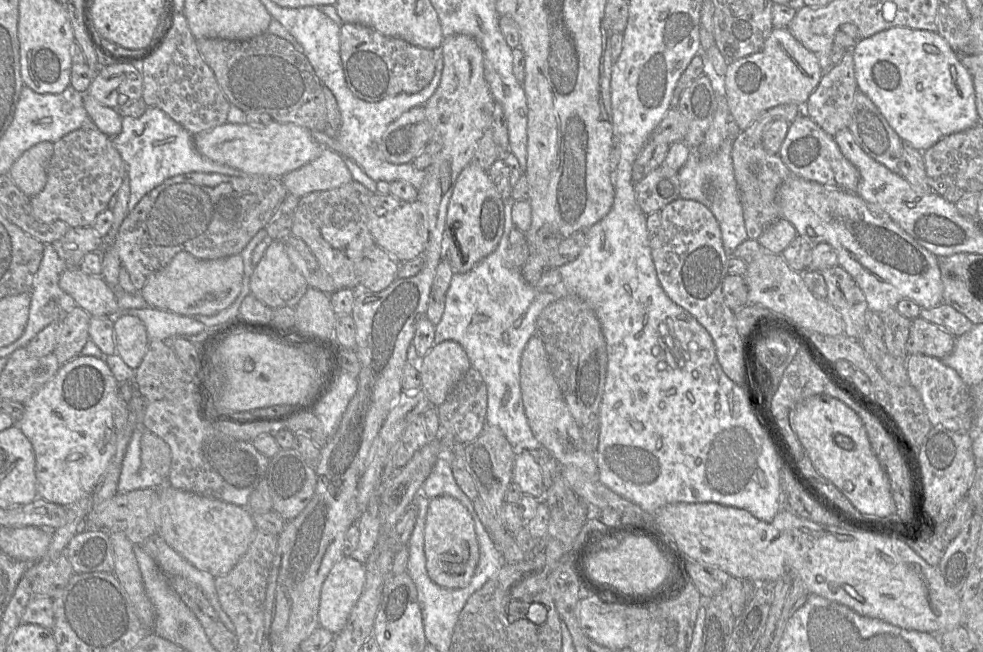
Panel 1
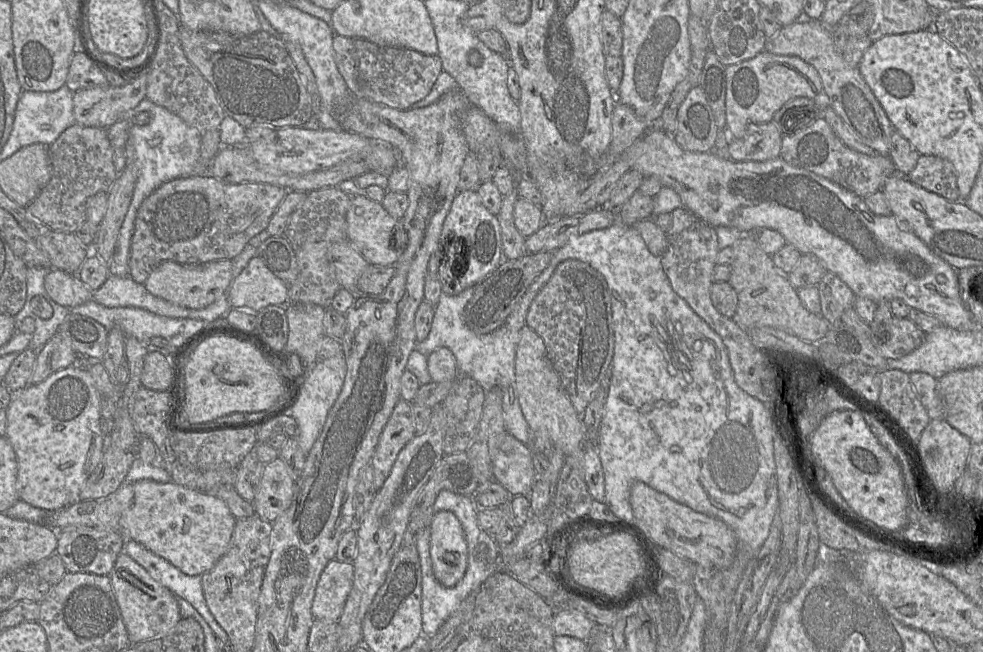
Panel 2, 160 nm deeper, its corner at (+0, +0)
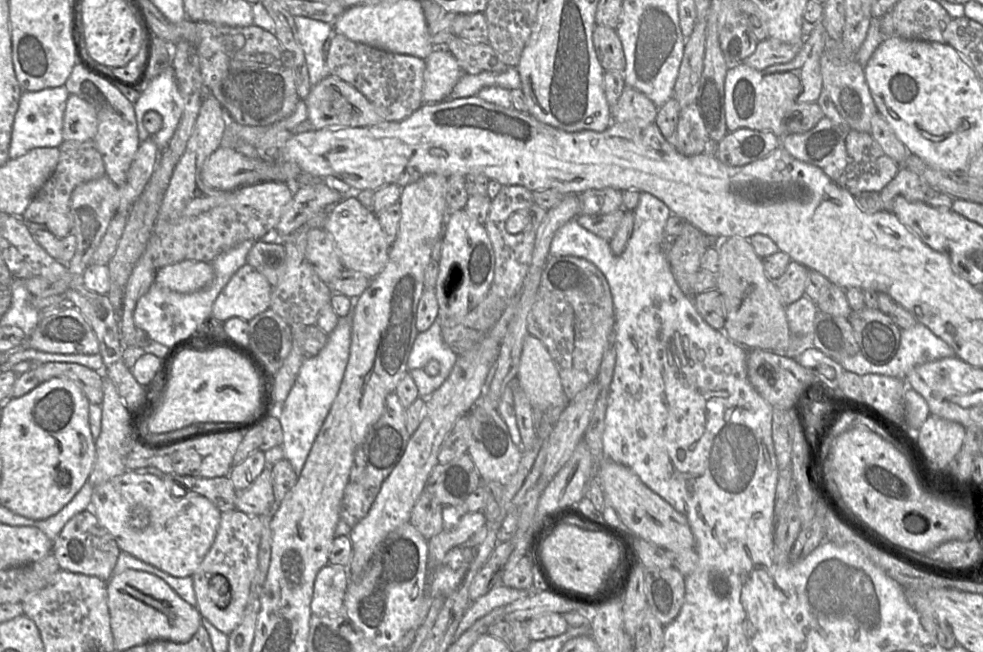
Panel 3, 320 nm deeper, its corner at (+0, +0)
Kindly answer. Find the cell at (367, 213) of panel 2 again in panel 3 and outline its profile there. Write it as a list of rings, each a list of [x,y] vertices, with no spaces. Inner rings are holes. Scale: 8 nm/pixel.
[[[356,197],[341,199],[328,210],[324,229],[333,236],[339,258],[345,269],[351,269],[373,279],[385,267],[391,244],[377,215],[364,207]]]

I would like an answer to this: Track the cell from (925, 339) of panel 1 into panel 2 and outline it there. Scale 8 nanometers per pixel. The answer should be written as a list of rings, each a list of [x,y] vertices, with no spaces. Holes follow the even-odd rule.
[[[892,317],[888,322],[869,324],[870,340],[885,359],[899,359],[924,341],[926,333],[907,318]]]

